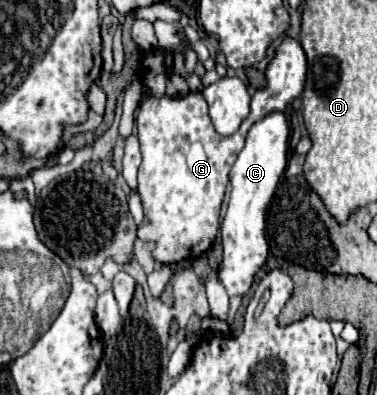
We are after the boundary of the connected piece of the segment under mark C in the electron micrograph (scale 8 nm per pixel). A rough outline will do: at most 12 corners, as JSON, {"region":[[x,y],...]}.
{"region":[[254,123],[230,171],[220,281],[244,295],[266,261],[266,207],[290,127]]}

